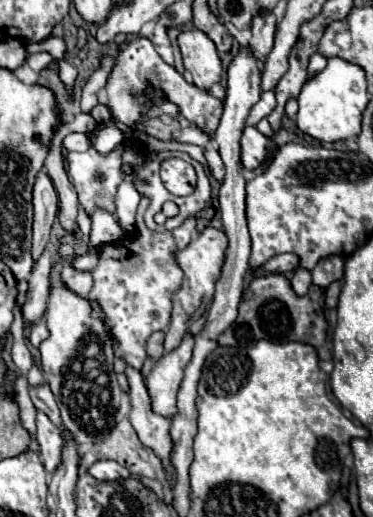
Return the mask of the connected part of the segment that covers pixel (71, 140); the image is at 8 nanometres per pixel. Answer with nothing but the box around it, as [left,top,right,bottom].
[62,134,90,152]

